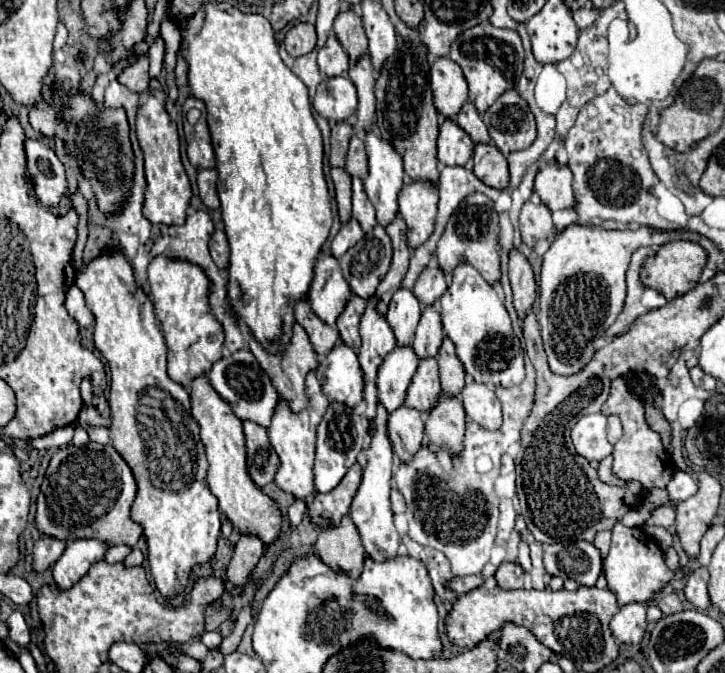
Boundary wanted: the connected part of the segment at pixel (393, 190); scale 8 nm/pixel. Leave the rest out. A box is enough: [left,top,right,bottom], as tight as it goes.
[364,128,404,226]

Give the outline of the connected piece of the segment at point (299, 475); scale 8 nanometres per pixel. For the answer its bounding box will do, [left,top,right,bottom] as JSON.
[268,370,330,498]

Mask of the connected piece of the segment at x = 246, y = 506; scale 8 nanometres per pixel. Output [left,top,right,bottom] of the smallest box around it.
[192,374,282,546]

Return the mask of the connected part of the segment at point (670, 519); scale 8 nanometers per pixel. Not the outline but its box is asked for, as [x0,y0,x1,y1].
[648,506,674,528]

